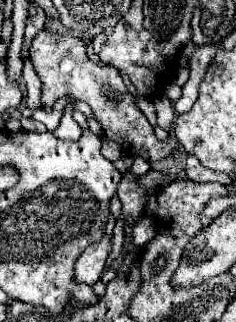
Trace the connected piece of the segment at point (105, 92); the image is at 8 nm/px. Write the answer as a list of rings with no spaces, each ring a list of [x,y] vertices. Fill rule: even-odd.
[[[43,29],[33,37],[31,43],[31,61],[35,65],[35,71],[41,79],[41,109],[51,111],[53,103],[61,97],[81,99],[89,103],[93,109],[95,119],[101,123],[105,137],[117,141],[125,155],[143,157],[147,163],[159,161],[167,157],[175,147],[177,141],[169,137],[167,143],[157,141],[153,127],[149,125],[147,117],[137,109],[133,95],[127,91],[127,85],[121,77],[121,73],[115,67],[97,65],[87,57],[87,47],[83,39],[73,37],[69,33],[51,33]]]

